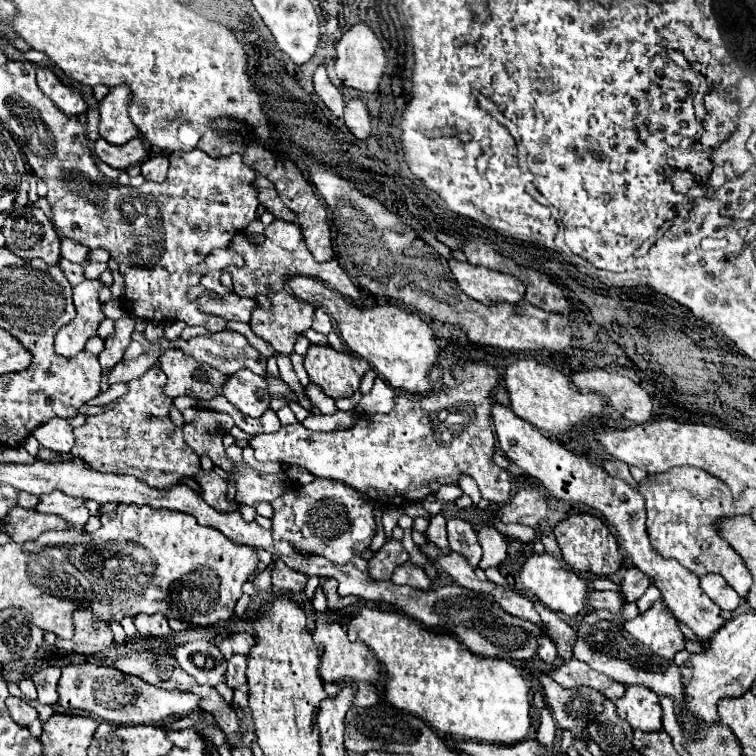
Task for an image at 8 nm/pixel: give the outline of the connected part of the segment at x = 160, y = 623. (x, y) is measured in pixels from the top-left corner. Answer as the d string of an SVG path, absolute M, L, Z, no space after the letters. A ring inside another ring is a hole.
M138 613L134 617L134 625L138 633L142 633L144 637L164 637L164 631L170 631L168 619L162 613L154 613L154 615Z

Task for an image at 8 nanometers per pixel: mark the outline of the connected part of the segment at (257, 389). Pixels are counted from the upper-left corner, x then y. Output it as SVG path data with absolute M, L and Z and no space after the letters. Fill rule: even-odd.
M240 369L232 373L222 393L248 417L262 417L270 403L266 379L252 373L250 369Z

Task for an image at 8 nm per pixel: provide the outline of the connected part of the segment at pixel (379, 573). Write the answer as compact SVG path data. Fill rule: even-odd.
M390 539L380 551L372 553L372 557L368 559L368 575L372 579L390 579L394 569L404 565L404 561L408 561L408 553L400 545L400 541Z

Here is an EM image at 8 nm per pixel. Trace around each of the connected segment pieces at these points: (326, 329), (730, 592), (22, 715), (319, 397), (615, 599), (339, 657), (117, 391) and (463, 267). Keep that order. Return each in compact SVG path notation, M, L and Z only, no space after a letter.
M316 311L314 315L314 323L312 323L312 329L322 333L322 335L328 335L332 331L332 319L328 317L326 311Z
M704 575L700 577L700 587L704 589L704 593L708 597L712 597L714 603L718 603L720 609L728 609L728 611L734 611L740 603L740 595L726 583L724 577L720 575Z
M8 697L6 699L6 705L10 709L12 719L16 723L20 723L20 725L30 725L38 717L38 711L28 701L24 701L20 697Z
M310 383L310 385L306 387L306 393L308 393L310 401L320 409L320 413L332 415L332 413L336 411L336 403L334 403L334 399L330 399L328 395L324 395L322 389L320 389L318 385L312 385L312 383Z
M590 591L588 603L594 609L606 609L618 615L622 613L622 607L624 607L624 599L620 597L620 593L614 593L614 591Z
M326 621L316 627L314 631L314 641L322 645L324 653L320 657L320 677L324 681L340 681L344 677L352 677L356 681L366 681L374 683L378 679L378 661L374 653L364 645L362 641L350 641L346 635L346 629L340 621Z
M115 383L110 385L109 389L97 395L94 399L91 399L86 403L88 406L97 406L97 405L104 405L108 404L118 397L121 397L123 394L128 392L128 385L127 383Z
M450 259L448 263L460 289L482 305L494 305L496 301L518 303L524 297L524 285L512 275L490 271L488 267L476 267L468 261L462 263Z

